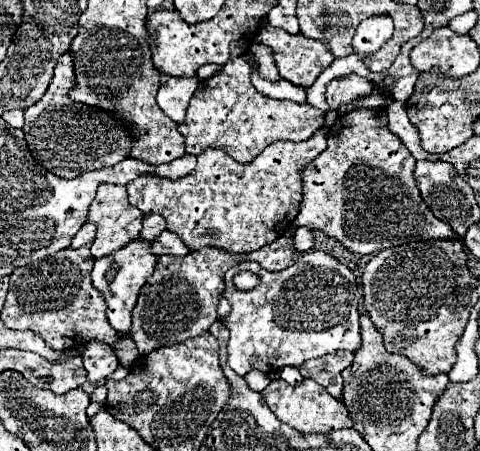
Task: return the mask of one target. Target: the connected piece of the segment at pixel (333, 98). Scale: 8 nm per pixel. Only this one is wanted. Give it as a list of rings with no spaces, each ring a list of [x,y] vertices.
[[[355,73],[347,75],[347,77],[339,77],[339,79],[333,79],[329,85],[327,85],[327,93],[325,93],[325,99],[327,99],[327,105],[329,105],[329,111],[335,111],[339,109],[343,103],[351,103],[363,95],[369,95],[373,89],[371,81],[367,81],[365,77],[359,77]]]

